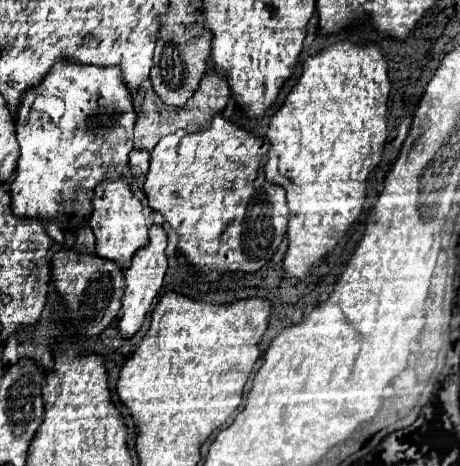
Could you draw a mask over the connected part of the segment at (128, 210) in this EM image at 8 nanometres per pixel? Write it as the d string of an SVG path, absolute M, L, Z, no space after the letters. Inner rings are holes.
M125 179L103 181L95 187L93 193L93 213L89 227L95 233L95 253L99 257L115 261L121 269L131 265L135 251L139 251L149 241L149 227L145 219L145 207L133 197L133 191Z

